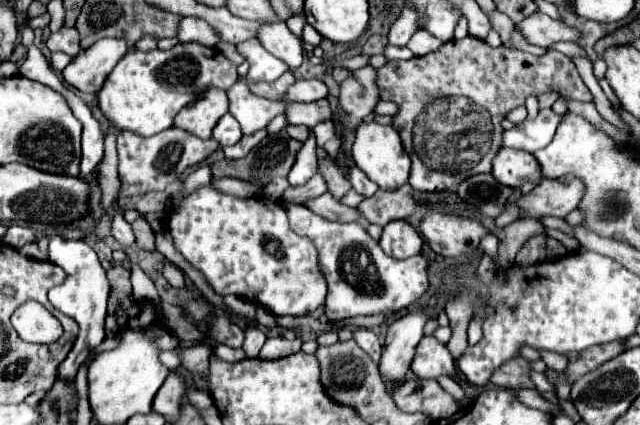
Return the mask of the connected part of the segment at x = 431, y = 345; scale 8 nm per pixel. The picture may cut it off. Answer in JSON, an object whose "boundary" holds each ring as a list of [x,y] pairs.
{"boundary":[[[424,336],[416,348],[416,356],[412,360],[412,372],[418,378],[438,378],[442,374],[448,374],[464,388],[464,392],[476,396],[478,390],[456,376],[454,365],[455,360],[444,344],[440,344],[434,336]]]}

